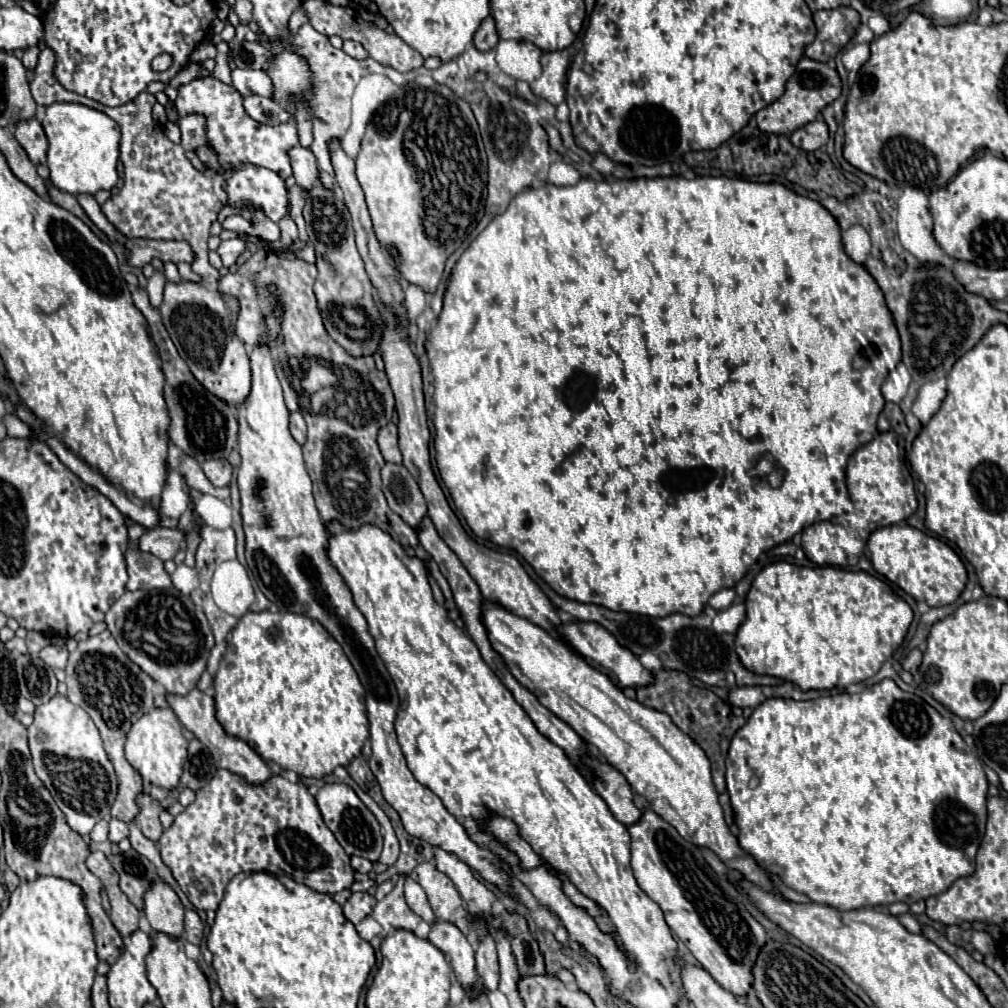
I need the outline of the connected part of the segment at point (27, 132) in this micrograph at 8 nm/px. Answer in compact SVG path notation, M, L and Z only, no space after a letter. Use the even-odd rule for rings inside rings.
M27 120L27 122L17 124L15 140L23 146L23 150L27 152L29 160L35 166L45 162L45 156L47 156L47 138L45 138L45 132L43 132L43 128L41 128L41 124L37 120Z

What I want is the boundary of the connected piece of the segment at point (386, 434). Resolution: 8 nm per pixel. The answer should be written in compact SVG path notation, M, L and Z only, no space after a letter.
M393 422L385 424L379 430L377 442L379 442L379 450L381 450L381 454L387 462L401 464L401 452L399 452L399 446L397 446L397 426Z

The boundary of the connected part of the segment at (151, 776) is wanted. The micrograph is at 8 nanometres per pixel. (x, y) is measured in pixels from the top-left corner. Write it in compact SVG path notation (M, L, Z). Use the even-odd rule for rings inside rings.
M153 708L131 726L125 742L125 756L145 782L171 790L177 786L183 772L183 764L187 760L187 746L189 742L183 736L183 728L175 712L171 708Z

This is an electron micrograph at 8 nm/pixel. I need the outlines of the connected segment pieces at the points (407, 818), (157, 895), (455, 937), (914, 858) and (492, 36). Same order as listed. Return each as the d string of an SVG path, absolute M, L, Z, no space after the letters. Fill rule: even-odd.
M277 300L273 304L271 314L267 314L263 318L263 328L265 328L265 338L263 342L255 344L249 350L249 360L251 360L251 392L249 396L239 404L239 454L241 454L241 466L237 472L237 484L239 484L239 492L241 492L241 516L243 516L243 530L245 530L245 538L247 538L247 546L245 546L245 558L247 558L247 566L259 586L259 590L267 596L267 600L271 600L281 612L295 612L295 614L303 614L309 616L317 622L323 624L323 628L343 646L349 662L353 664L361 684L365 686L367 694L365 694L365 702L367 702L367 714L369 714L369 730L371 730L371 772L375 774L379 786L381 786L381 794L383 798L395 808L395 812L401 816L401 822L407 830L407 834L431 844L433 848L441 848L445 852L455 854L457 858L461 858L473 872L477 872L485 882L491 882L493 886L497 886L505 896L517 900L515 892L513 892L513 870L507 862L503 862L493 850L479 846L465 830L465 826L443 806L443 802L423 784L419 784L413 774L409 772L407 764L405 764L405 756L401 752L401 746L397 744L397 734L393 728L395 722L395 714L399 708L399 696L395 690L395 684L383 664L383 660L379 658L377 650L375 650L375 642L367 630L367 620L363 618L363 614L357 610L357 606L353 604L351 592L345 586L345 582L341 580L341 576L337 574L337 570L329 564L327 558L327 532L323 526L323 520L317 512L313 494L311 494L311 478L305 470L303 464L303 456L301 456L301 446L295 442L295 438L289 432L289 410L285 406L285 398L283 398L283 388L281 382L277 378L275 372L275 362L271 358L271 348L281 346L283 344L283 336L281 336L281 318L283 318L283 304ZM425 798L431 798L431 804L425 802Z
M157 882L149 888L145 894L145 916L153 932L163 932L171 938L183 936L183 904L167 884Z
M435 922L435 926L431 928L431 934L429 934L429 940L451 958L451 964L455 970L455 980L463 988L481 984L481 980L475 972L473 950L471 950L467 938L459 932L459 928L455 928L453 924L447 924L447 922Z
M889 678L857 694L835 694L807 702L769 698L759 704L747 724L737 730L727 756L727 792L735 812L735 824L739 826L739 846L767 872L777 874L789 888L809 896L813 902L821 902L837 910L891 906L893 902L913 904L945 892L957 878L971 876L975 872L975 854L985 834L987 786L983 764L979 762L975 750L967 748L951 720L943 718L917 694L903 692Z
M489 16L489 20L485 20L485 24L481 24L481 28L477 30L473 46L479 52L487 52L487 50L493 50L497 46L497 42L499 42L499 36L497 36L497 30L495 30L495 22Z

